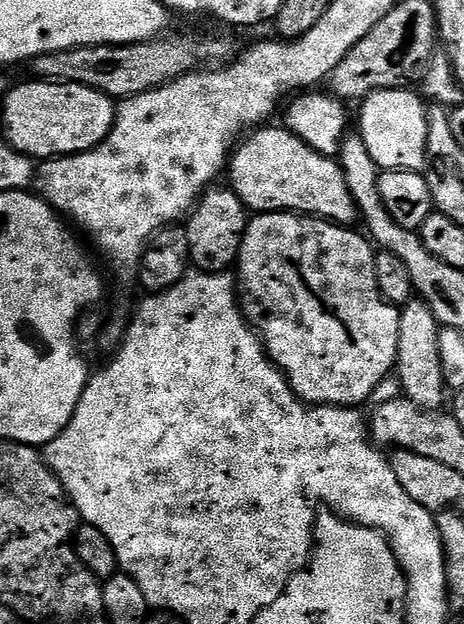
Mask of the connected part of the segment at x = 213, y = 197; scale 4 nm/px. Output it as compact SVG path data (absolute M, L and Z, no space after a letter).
M213 186L196 201L195 208L186 216L186 231L188 234L188 258L191 267L197 272L228 272L239 261L242 238L248 229L250 212L244 207L236 193L228 186Z

